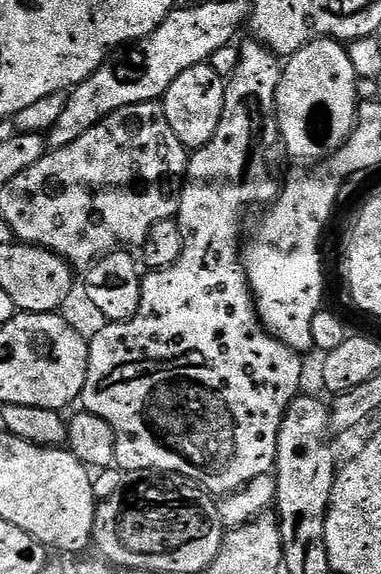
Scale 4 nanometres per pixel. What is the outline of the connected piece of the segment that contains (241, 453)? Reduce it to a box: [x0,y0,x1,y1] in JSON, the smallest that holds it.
[82,39,302,495]

